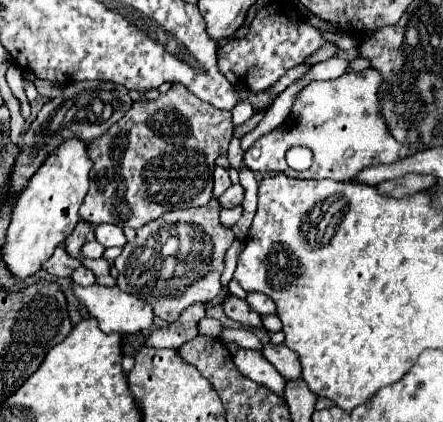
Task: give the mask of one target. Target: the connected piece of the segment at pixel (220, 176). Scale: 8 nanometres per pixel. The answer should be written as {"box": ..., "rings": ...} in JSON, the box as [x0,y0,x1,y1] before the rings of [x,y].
{"box":[213,166,231,198],"rings":[[[221,166],[215,168],[215,188],[213,188],[213,198],[219,198],[227,188],[231,186],[231,180],[229,180],[229,172]]]}

